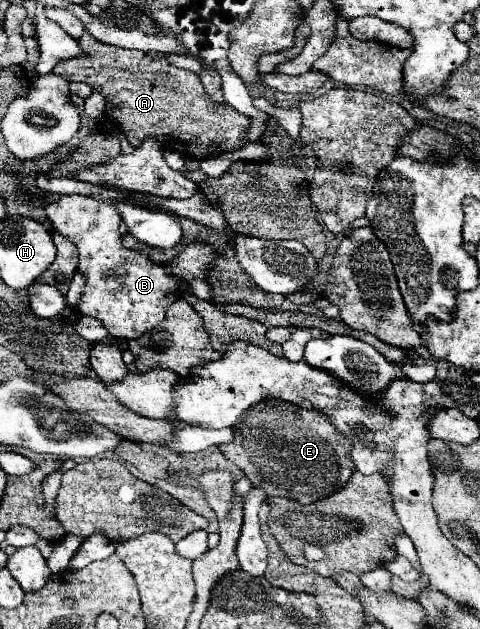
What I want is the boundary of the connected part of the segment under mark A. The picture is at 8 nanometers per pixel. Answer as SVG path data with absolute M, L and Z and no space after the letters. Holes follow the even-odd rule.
M83 32L79 46L85 54L59 62L53 72L69 82L85 82L103 92L107 100L107 114L119 122L131 146L153 136L167 150L175 150L189 158L209 158L233 152L245 144L243 138L249 128L249 116L239 114L229 104L213 102L197 74L175 68L165 60L147 58L137 50L99 42L89 32ZM139 68L159 68L159 72Z

